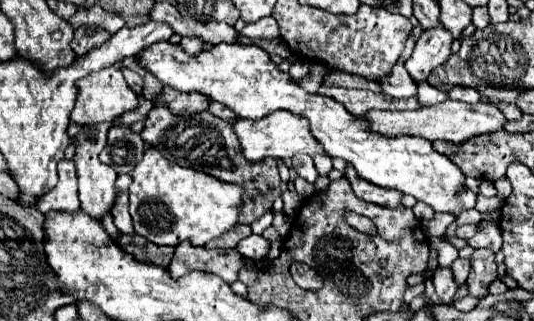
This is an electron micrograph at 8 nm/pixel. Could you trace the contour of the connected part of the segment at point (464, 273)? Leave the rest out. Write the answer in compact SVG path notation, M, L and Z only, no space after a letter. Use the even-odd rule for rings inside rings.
M456 259L454 265L452 265L452 271L454 271L458 285L462 285L468 277L468 271L470 271L470 259Z

